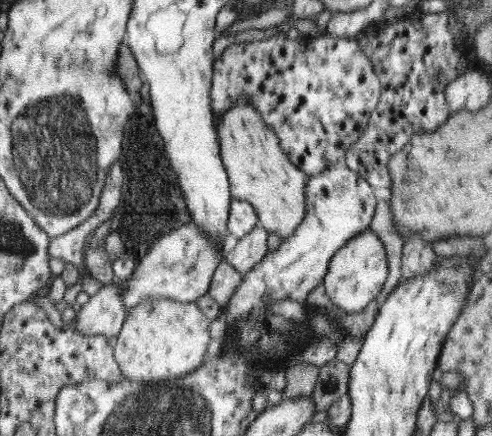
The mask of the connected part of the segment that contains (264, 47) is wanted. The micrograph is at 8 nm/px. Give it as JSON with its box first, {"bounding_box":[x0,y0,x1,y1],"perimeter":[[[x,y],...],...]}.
{"bounding_box":[210,34,381,176],"perimeter":[[[322,34],[312,40],[296,40],[288,39],[287,36],[274,35],[273,37],[267,37],[266,40],[253,41],[250,43],[234,43],[228,45],[226,49],[218,56],[216,65],[214,65],[214,86],[210,88],[210,109],[213,109],[214,118],[220,121],[220,118],[224,114],[228,113],[234,106],[235,101],[239,98],[248,103],[256,110],[256,113],[262,116],[262,120],[266,122],[274,130],[274,134],[278,136],[280,145],[285,150],[286,156],[302,172],[307,173],[309,176],[320,175],[321,172],[326,171],[326,168],[332,167],[334,164],[342,162],[345,155],[348,154],[348,150],[354,143],[362,136],[364,129],[367,127],[370,115],[376,104],[379,104],[378,98],[381,94],[381,82],[378,75],[374,72],[373,61],[366,56],[366,51],[358,44],[358,40],[353,38],[336,38],[334,35]]]}

